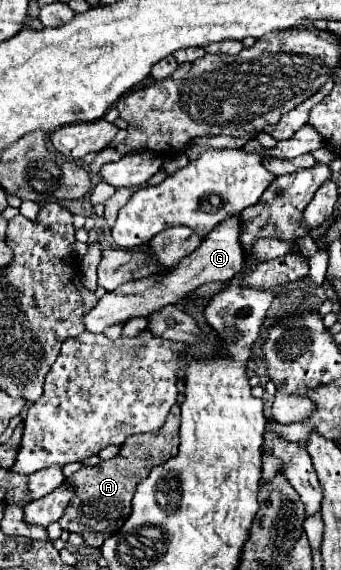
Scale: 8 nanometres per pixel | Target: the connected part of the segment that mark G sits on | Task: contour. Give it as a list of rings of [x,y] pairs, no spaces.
[[[230,217],[230,221],[226,221],[224,225],[218,225],[218,229],[208,233],[204,237],[202,245],[194,253],[190,253],[190,257],[184,257],[184,261],[178,265],[178,269],[172,269],[170,273],[158,277],[158,281],[156,281],[156,277],[148,277],[148,279],[140,279],[140,281],[122,285],[120,293],[116,293],[116,291],[106,293],[102,299],[98,299],[96,307],[86,315],[86,319],[84,319],[86,329],[90,333],[102,333],[108,325],[124,323],[132,317],[146,317],[146,315],[162,309],[164,305],[178,303],[206,283],[232,279],[234,275],[238,275],[242,271],[242,265],[244,265],[242,245],[238,245],[238,233],[240,233],[238,217]]]

